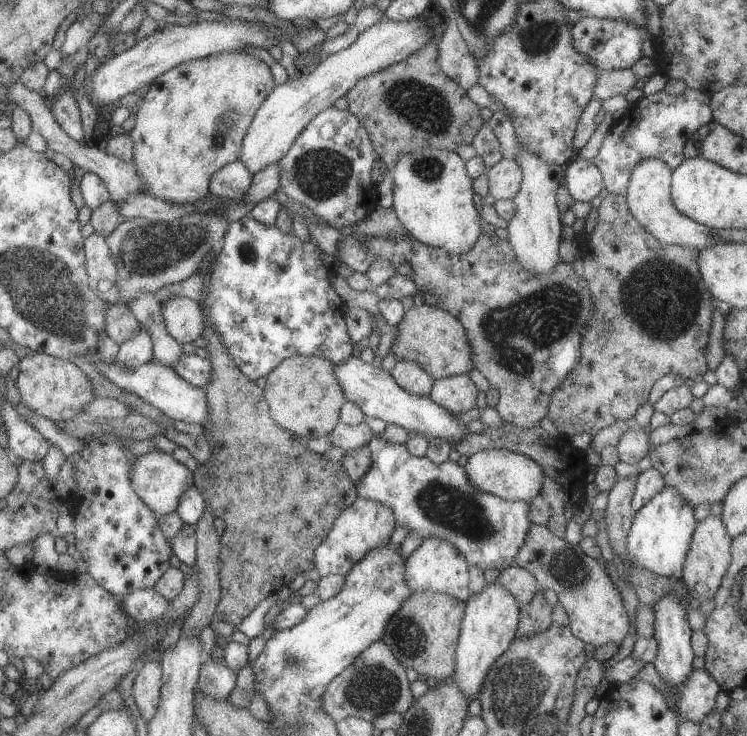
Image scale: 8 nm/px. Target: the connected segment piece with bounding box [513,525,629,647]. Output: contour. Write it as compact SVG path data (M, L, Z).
M531 525L514 556L513 564L530 572L540 589L548 588L555 592L557 601L567 613L567 626L573 636L584 644L596 647L613 643L620 646L621 640L627 636L629 618L617 587L597 561L587 556L579 545L571 546L557 538L546 525Z

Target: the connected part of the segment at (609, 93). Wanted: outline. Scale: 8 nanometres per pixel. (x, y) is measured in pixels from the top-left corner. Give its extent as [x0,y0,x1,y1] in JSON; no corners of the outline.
[593,69,638,99]

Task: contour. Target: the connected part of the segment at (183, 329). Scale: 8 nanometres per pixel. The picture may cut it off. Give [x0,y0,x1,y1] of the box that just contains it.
[161,297,204,345]

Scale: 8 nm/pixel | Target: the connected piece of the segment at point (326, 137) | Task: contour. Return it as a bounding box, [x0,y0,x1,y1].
[279,106,378,229]

